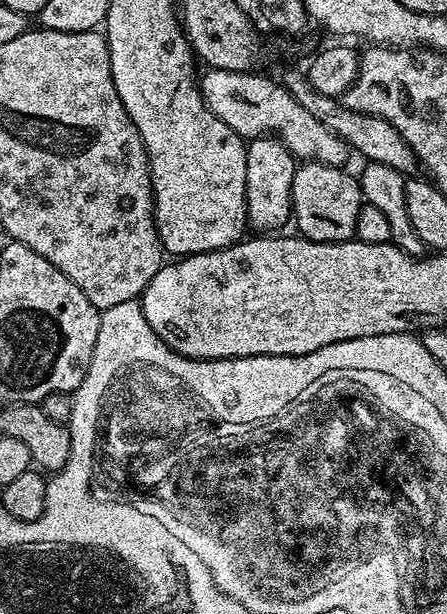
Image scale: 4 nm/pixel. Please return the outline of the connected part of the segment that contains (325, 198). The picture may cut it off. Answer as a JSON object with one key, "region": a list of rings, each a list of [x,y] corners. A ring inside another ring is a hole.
{"region":[[[308,162],[303,165],[302,171],[297,170],[294,174],[294,182],[292,183],[292,210],[295,213],[294,224],[296,224],[300,229],[298,229],[299,235],[305,240],[312,240],[316,244],[339,244],[341,240],[351,240],[356,234],[356,213],[360,211],[362,207],[362,197],[360,195],[360,186],[355,175],[347,176],[345,169],[343,167],[332,167],[326,164]]]}

